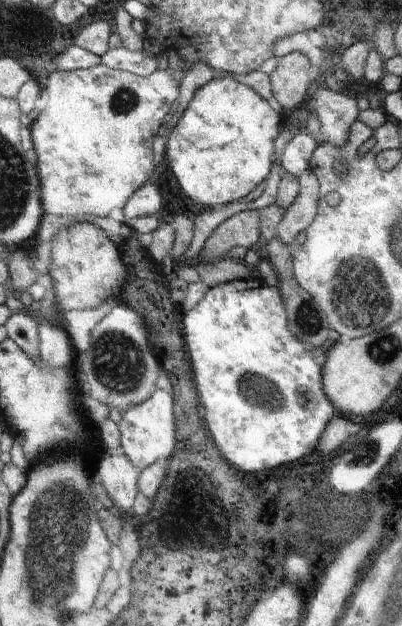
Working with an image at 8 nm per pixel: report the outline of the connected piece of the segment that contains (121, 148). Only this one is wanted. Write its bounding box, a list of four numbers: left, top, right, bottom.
[30,64,178,218]

